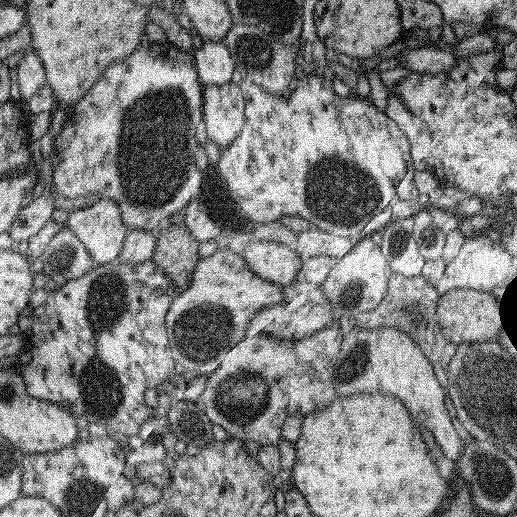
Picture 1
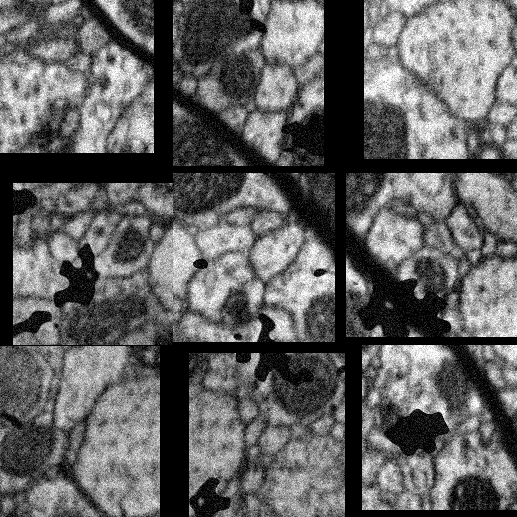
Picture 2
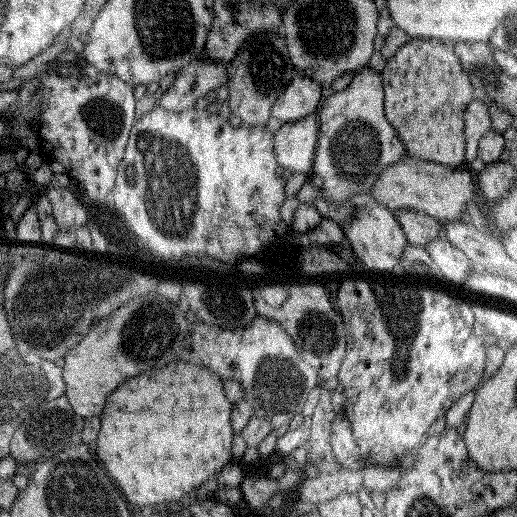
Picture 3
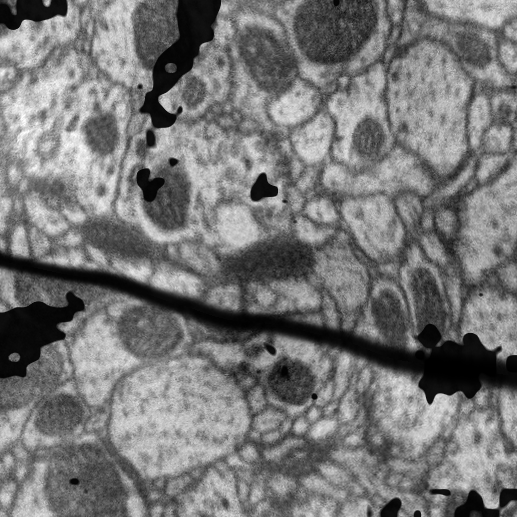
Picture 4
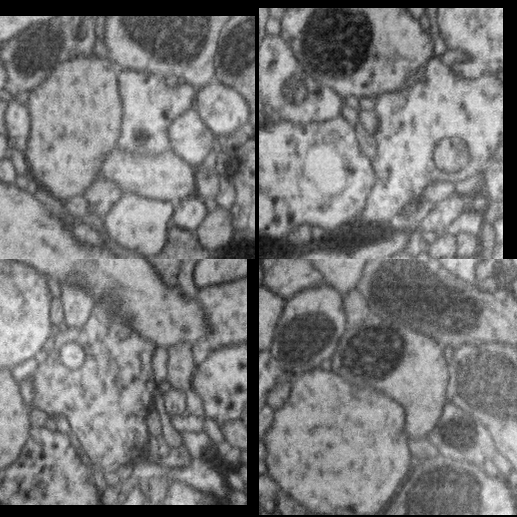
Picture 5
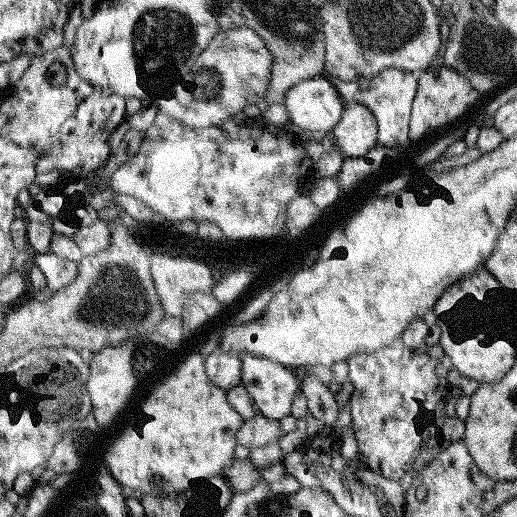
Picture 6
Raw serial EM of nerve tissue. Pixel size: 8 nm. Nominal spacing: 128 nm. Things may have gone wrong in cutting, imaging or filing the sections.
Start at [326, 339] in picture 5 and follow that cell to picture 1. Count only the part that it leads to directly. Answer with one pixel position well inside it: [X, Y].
[297, 311]

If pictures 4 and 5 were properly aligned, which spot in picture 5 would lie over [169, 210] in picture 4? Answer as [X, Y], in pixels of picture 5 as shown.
[315, 201]

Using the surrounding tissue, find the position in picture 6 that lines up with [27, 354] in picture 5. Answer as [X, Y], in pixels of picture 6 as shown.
[469, 364]

